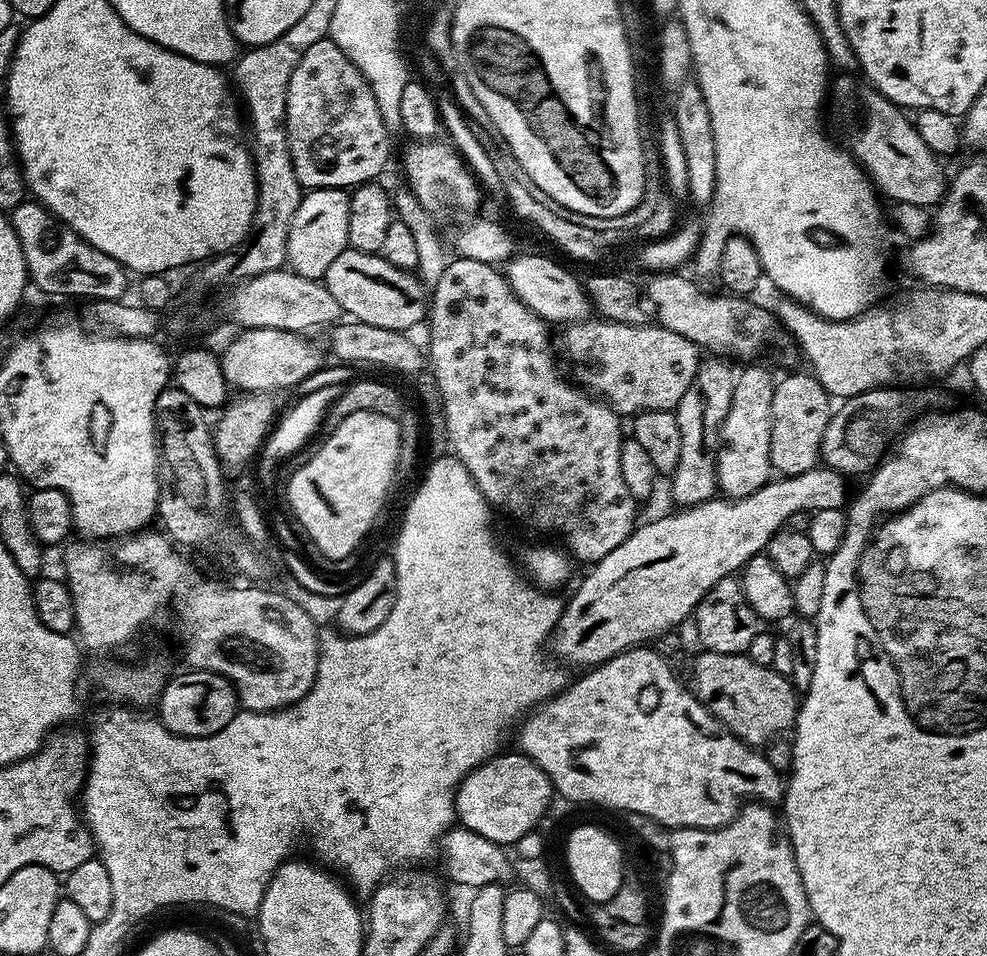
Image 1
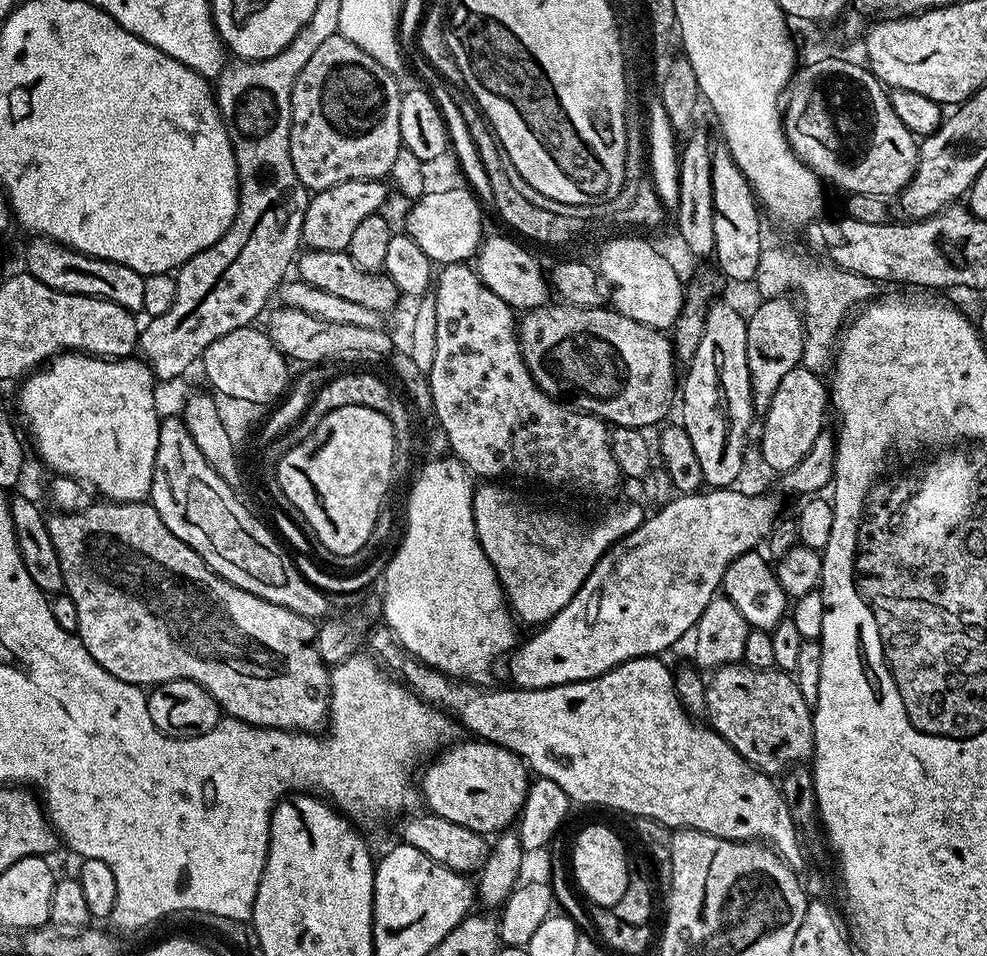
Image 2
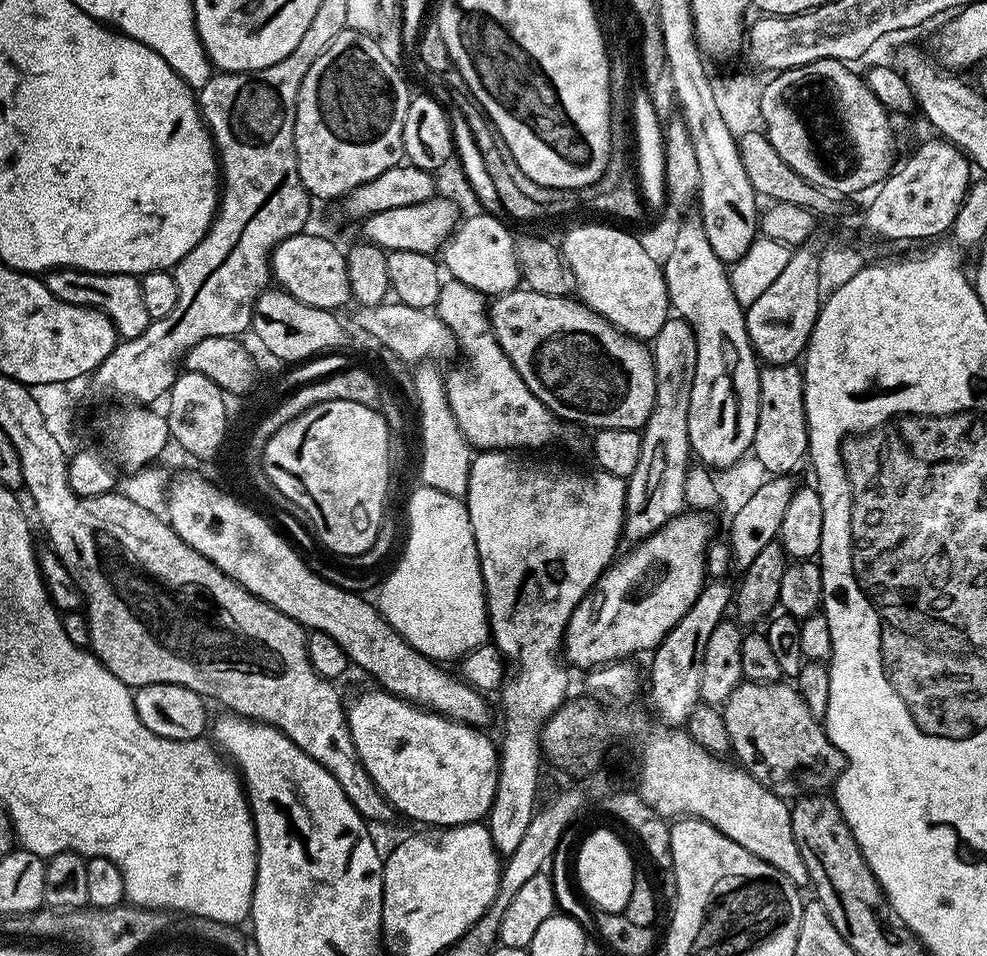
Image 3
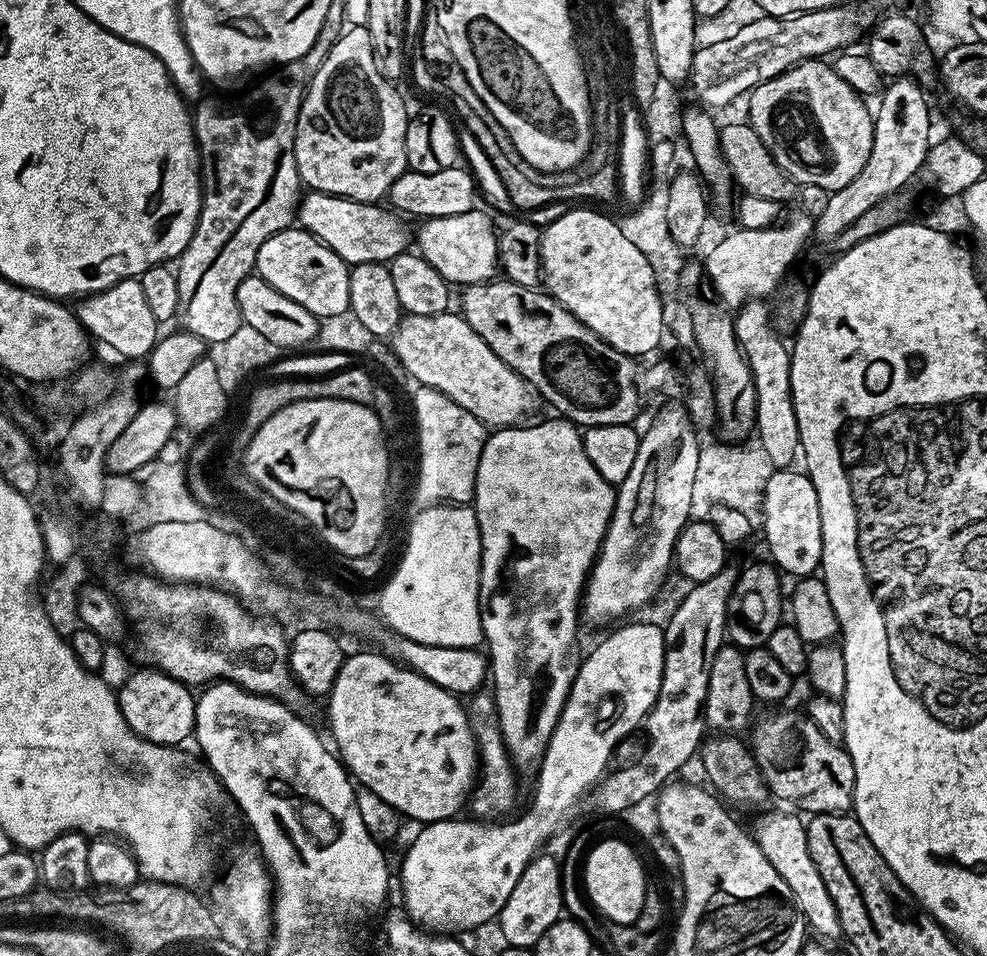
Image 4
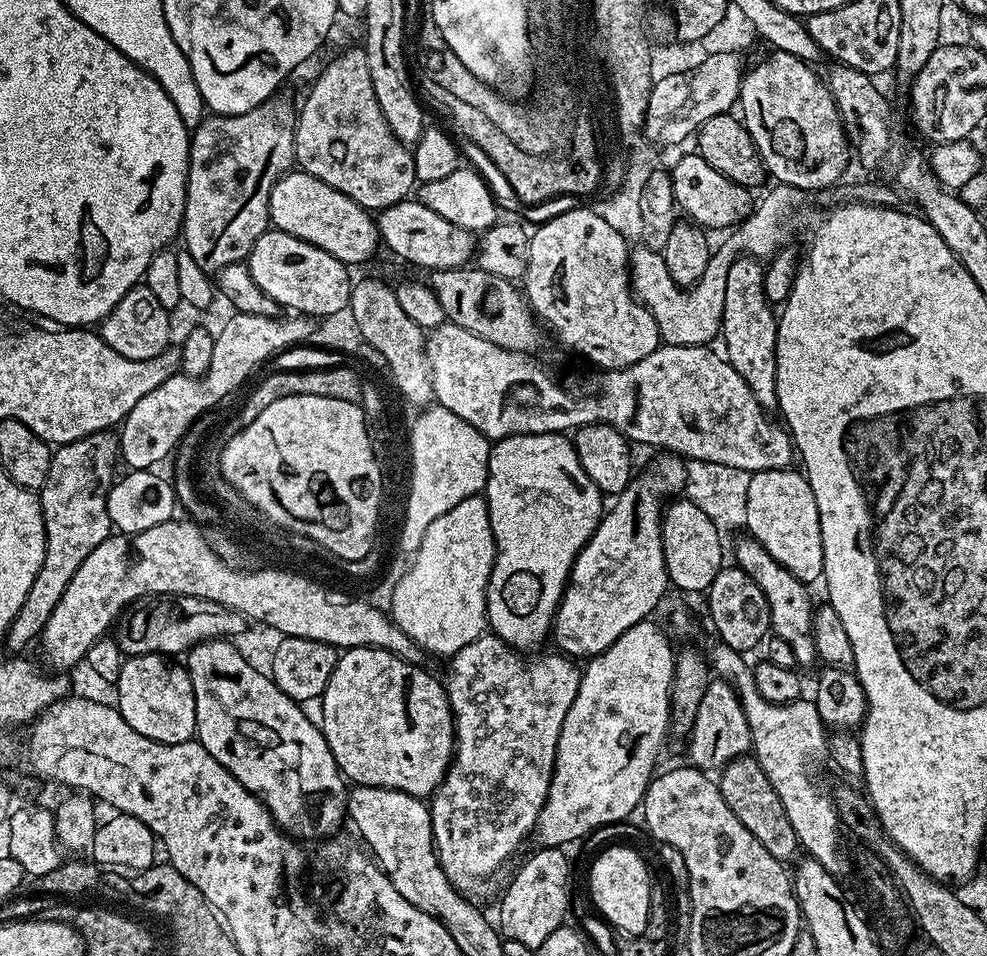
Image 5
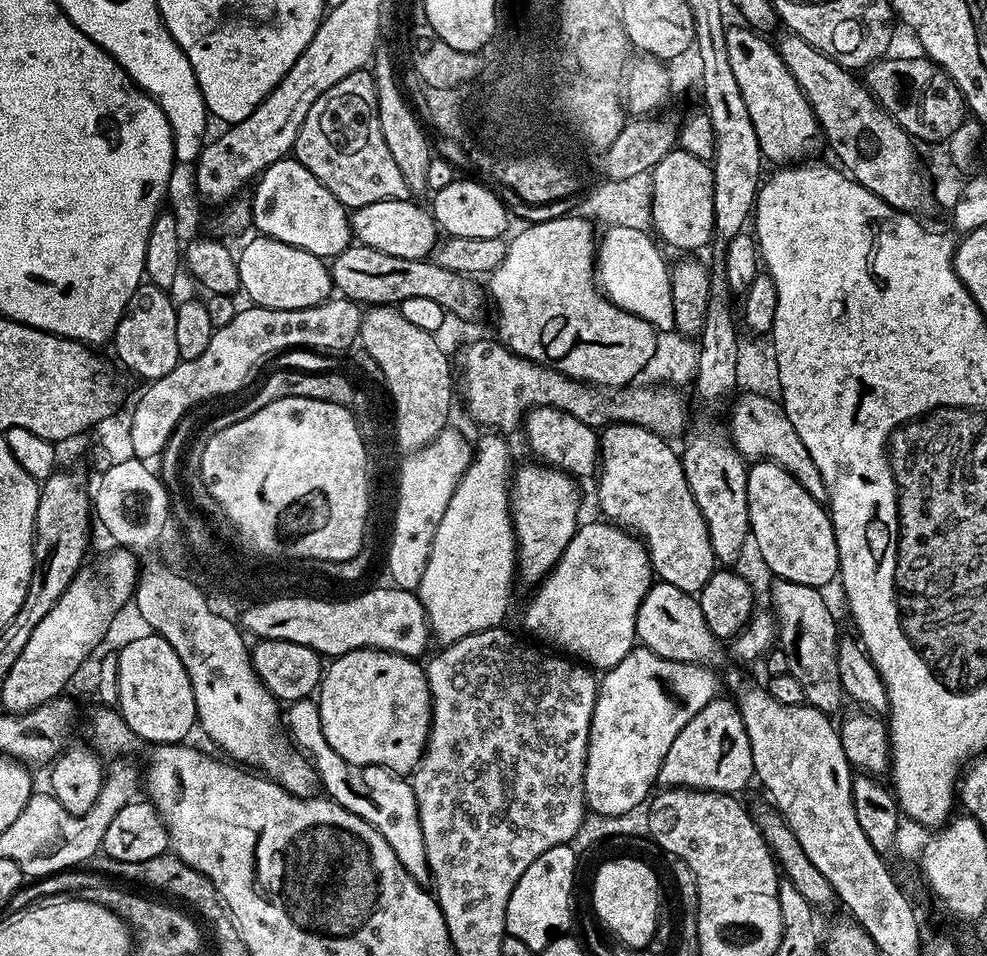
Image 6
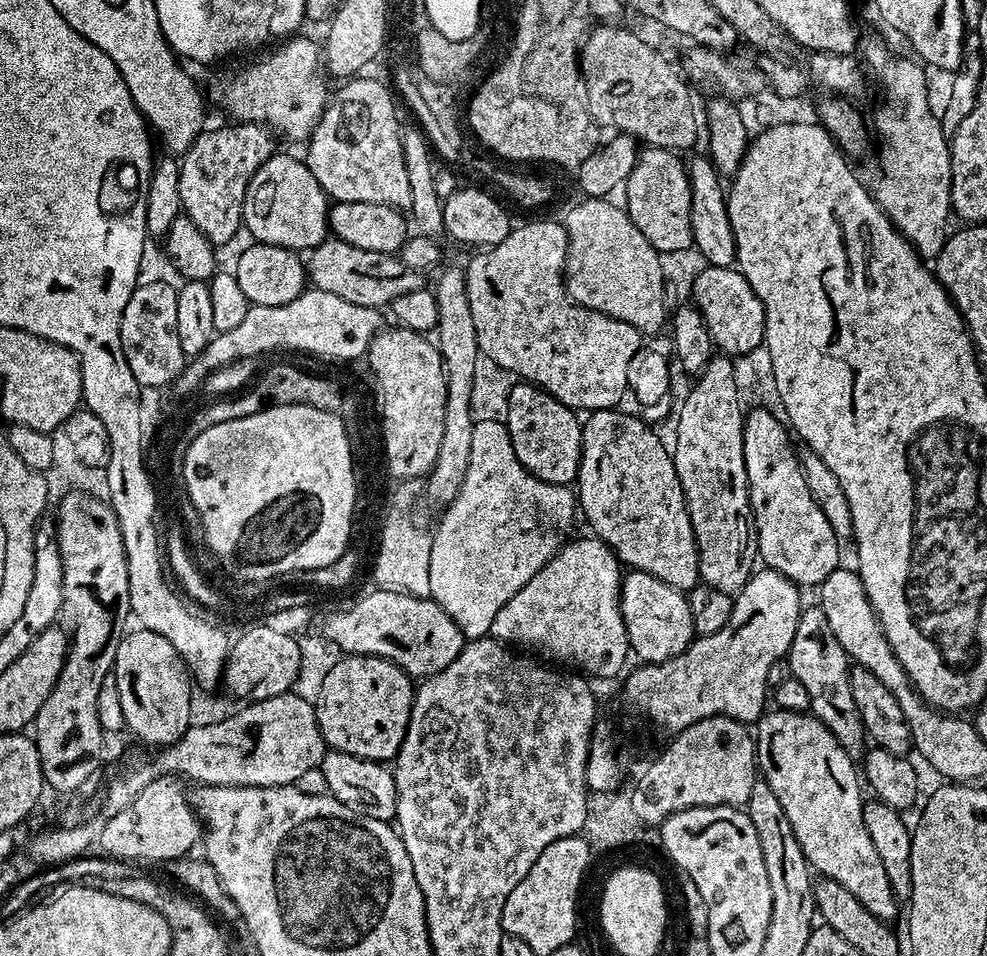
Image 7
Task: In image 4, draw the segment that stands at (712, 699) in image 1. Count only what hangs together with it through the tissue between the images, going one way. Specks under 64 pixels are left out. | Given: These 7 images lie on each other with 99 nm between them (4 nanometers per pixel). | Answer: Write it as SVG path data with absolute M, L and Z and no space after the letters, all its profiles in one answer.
M780 710L769 711L769 716L762 717L757 724L755 721L750 728L751 752L771 795L776 800L797 804L801 813L848 812L856 785L856 771L848 749L832 744L803 711L776 711Z

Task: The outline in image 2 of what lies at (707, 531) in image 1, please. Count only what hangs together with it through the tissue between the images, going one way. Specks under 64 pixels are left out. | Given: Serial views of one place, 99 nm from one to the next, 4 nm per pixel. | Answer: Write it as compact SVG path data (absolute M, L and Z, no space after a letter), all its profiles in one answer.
M731 487L690 492L675 498L657 507L660 509L653 516L651 513L619 544L612 545L596 563L586 582L582 582L578 594L537 631L540 633L533 640L525 644L523 641L512 649L507 657L508 676L515 687L553 688L559 684L573 684L598 678L614 666L639 656L664 654L660 652L695 629L698 618L702 618L702 610L706 610L712 597L721 591L726 566L730 566L734 558L759 549L778 519L772 494L747 496Z

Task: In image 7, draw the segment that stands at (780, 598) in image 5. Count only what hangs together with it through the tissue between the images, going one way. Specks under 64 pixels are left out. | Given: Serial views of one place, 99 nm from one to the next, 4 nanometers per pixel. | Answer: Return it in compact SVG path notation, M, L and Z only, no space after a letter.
M801 607L798 626L794 630L794 642L790 642L786 659L792 676L798 678L798 682L802 682L802 686L806 686L810 693L811 715L820 720L822 726L826 726L826 730L834 734L834 738L838 738L840 746L849 754L856 754L856 751L859 753L865 747L866 733L858 714L858 706L854 706L854 694L850 686L850 661L846 650L838 646L838 638L830 634L830 622L826 622L826 614L822 614L820 607Z

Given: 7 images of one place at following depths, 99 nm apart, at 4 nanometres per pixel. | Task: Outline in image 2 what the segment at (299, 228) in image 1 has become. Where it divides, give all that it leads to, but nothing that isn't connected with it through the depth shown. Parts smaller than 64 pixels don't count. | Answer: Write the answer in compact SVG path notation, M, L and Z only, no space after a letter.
M383 179L351 180L315 193L308 201L306 218L302 222L300 239L303 247L314 252L345 251L354 229L360 225L362 218L370 218L383 209L380 207L388 200L388 188L384 183Z

